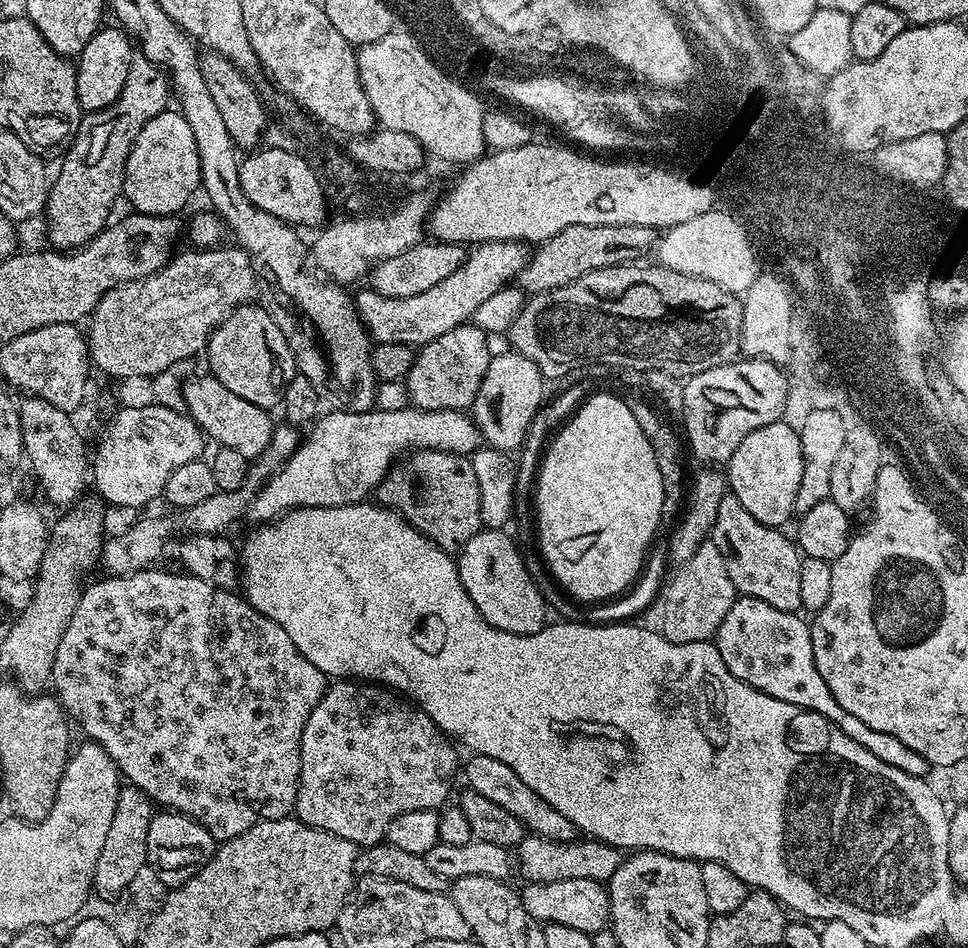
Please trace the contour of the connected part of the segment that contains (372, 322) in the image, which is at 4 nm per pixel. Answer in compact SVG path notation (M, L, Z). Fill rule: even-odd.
M485 240L465 255L462 266L458 266L450 278L438 282L438 286L430 286L430 290L422 290L422 294L414 294L410 298L390 298L371 290L355 293L356 313L376 344L429 344L434 342L434 338L442 338L446 330L469 323L486 298L509 287L519 277L530 255L529 249L524 248L527 247L519 240Z

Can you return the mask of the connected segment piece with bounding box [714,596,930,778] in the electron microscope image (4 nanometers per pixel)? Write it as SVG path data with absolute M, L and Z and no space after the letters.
M749 596L737 598L714 637L718 654L722 654L722 662L726 662L726 670L730 670L734 678L742 678L742 682L762 690L762 694L770 694L770 698L778 698L782 702L822 714L830 723L854 738L858 746L866 746L870 754L882 758L882 762L898 766L898 770L906 770L906 774L911 776L927 777L930 765L926 758L922 758L922 754L914 754L910 746L902 746L902 742L890 734L870 730L866 722L854 718L854 714L846 714L846 710L838 706L838 698L830 694L830 686L826 686L826 682L822 682L822 674L818 674L811 627L803 624L800 618L795 612L774 610L774 606Z

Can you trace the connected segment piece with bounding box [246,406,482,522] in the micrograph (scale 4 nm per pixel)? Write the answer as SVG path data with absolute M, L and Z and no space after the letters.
M409 406L402 410L369 410L366 412L350 412L345 410L325 411L307 429L306 435L297 444L292 455L277 467L276 471L264 481L256 497L248 503L247 519L255 522L271 522L279 520L286 512L294 508L325 508L326 506L342 506L367 501L375 493L382 478L391 470L393 464L405 454L418 449L429 448L439 452L453 452L459 456L468 456L481 447L482 437L476 428L476 421L467 411L454 410L422 410Z

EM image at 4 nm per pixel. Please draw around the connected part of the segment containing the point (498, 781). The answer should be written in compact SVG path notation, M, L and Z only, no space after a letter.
M475 754L467 758L468 765L465 768L463 765L462 768L462 780L463 776L465 780L463 783L478 794L490 798L490 802L510 810L510 814L514 814L514 818L518 818L518 822L522 822L522 826L531 835L541 836L543 840L577 839L578 830L570 822L570 818L558 814L558 810L554 810L550 802L538 798L538 794L534 794L534 790L530 790L530 786L526 786L526 782L522 782L522 778L518 778L518 774L510 770L510 766L506 766L506 762L498 762L498 758L486 758Z

